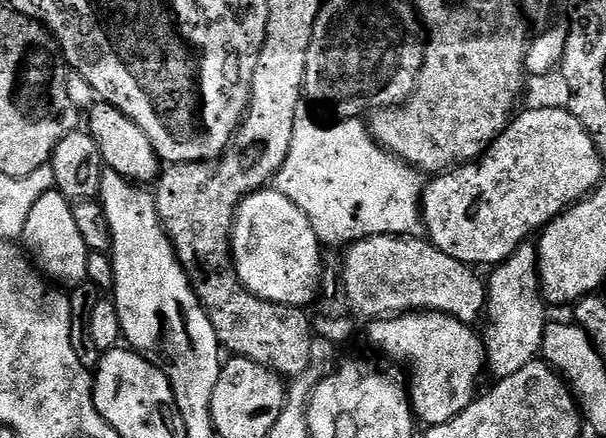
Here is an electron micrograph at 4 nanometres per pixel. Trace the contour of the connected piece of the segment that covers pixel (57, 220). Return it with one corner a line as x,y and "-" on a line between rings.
55,189
50,190
44,196
40,196
40,200
36,200
36,205
28,215
28,224
24,224
24,232
20,239
25,253
32,259
35,267
47,279
55,278
50,280
55,283
63,282
58,284
66,288
73,288
79,282
87,281
89,253
80,231
76,229
76,220
72,217
73,211
70,199

